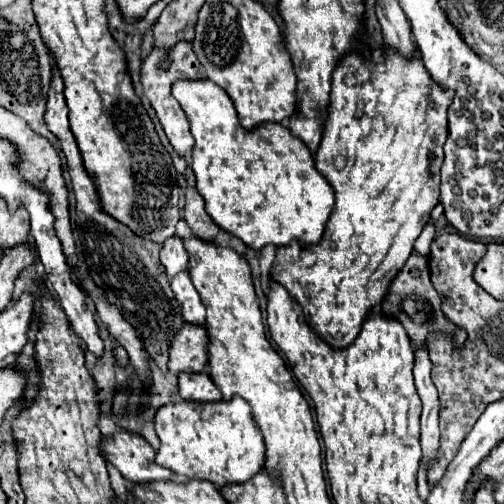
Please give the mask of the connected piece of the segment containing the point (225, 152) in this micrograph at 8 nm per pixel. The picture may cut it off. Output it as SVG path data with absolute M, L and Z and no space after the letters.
M178 80L172 96L190 122L194 136L190 166L212 220L252 250L268 244L286 246L290 240L318 244L334 208L334 192L314 168L308 146L282 124L268 122L250 132L244 130L230 96L212 80Z

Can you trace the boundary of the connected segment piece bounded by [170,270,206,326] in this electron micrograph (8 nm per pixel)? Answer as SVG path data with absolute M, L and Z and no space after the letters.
M188 270L174 276L170 280L170 286L172 286L172 292L176 294L176 302L178 302L182 320L192 326L202 326L204 316L206 316L206 308L202 306L198 292L196 292L192 280L188 278Z

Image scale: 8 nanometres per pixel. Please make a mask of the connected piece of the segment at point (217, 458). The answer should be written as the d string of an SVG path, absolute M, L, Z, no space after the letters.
M180 374L178 386L184 400L158 408L154 416L160 438L156 464L186 478L208 480L218 488L242 484L256 476L264 468L264 442L256 420L252 420L250 404L240 396L230 402L220 400L220 390L206 374Z

